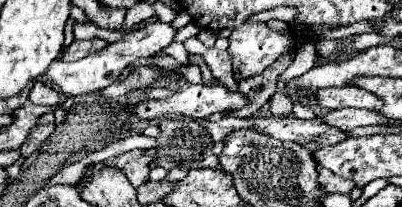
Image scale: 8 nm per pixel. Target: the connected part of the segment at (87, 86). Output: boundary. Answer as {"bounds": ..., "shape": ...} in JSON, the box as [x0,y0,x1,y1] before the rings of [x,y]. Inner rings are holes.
{"bounds":[46,23,176,95],"shape":[[[148,23],[144,27],[138,27],[130,33],[126,33],[120,41],[116,43],[110,43],[106,45],[102,51],[96,51],[80,61],[74,61],[74,63],[64,63],[60,59],[52,61],[52,65],[48,67],[46,75],[50,81],[54,81],[62,91],[64,95],[84,95],[84,93],[92,93],[92,91],[100,91],[108,85],[112,85],[116,81],[116,77],[120,77],[120,73],[124,73],[126,67],[130,67],[136,59],[140,57],[152,57],[156,55],[158,51],[162,51],[164,47],[168,47],[174,37],[176,37],[176,27],[172,27],[170,23]]]}

